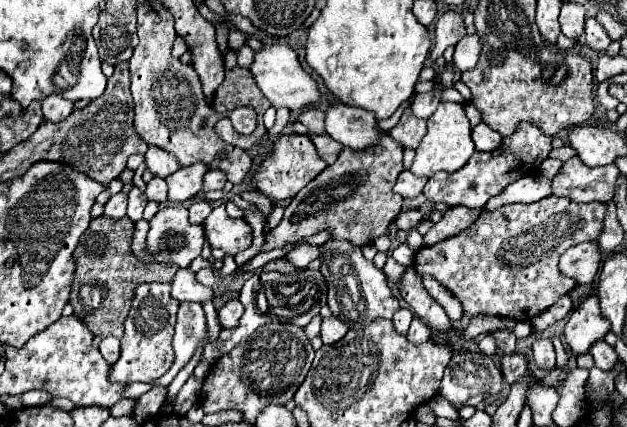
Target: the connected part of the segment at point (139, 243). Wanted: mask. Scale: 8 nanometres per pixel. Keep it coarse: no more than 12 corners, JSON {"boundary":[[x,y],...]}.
{"boundary":[[148,221],[134,223],[134,255],[148,263],[144,253]]}

